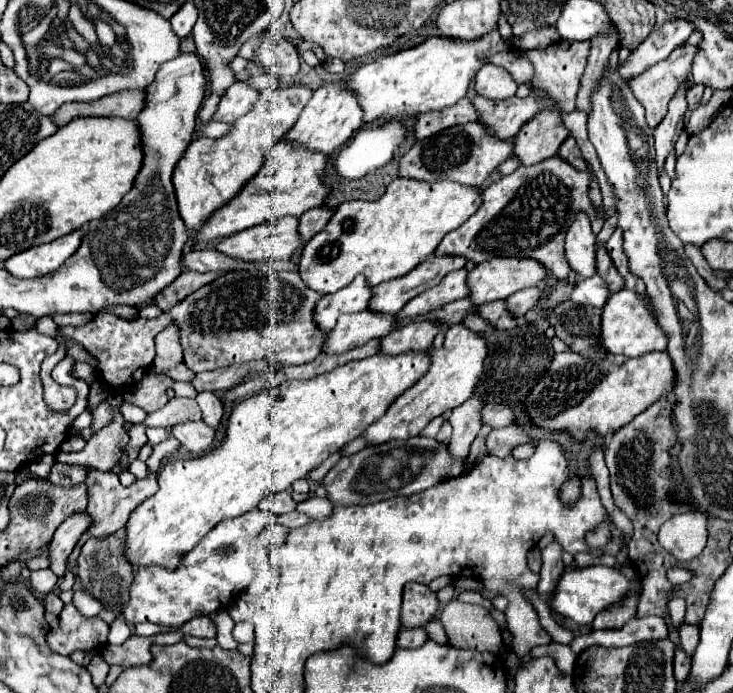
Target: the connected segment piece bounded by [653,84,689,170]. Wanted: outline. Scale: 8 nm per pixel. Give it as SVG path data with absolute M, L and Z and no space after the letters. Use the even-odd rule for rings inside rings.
M689 84L681 86L681 88L675 92L673 100L669 102L669 112L665 114L665 118L661 120L661 124L653 130L659 170L663 168L665 156L675 148L675 142L677 142L681 130L683 130L683 116L685 116L685 110L687 110L687 100L685 100L687 86L689 86Z

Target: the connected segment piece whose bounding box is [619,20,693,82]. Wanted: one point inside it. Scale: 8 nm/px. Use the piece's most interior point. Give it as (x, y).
(662, 41)

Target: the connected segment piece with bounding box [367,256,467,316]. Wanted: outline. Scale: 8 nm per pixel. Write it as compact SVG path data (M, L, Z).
M429 256L425 262L421 262L413 272L383 282L381 286L375 286L369 300L369 310L381 312L381 314L397 314L411 298L417 294L433 288L443 280L445 274L453 270L461 270L465 266L465 258L459 256Z

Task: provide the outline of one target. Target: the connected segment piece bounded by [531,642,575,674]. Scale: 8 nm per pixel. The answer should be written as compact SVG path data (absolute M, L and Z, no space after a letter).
M547 644L547 646L539 646L539 648L533 648L531 650L531 656L537 656L537 650L543 650L543 652L549 652L555 662L557 662L557 668L565 674L571 674L573 668L575 668L575 654L569 646L563 646L563 644Z

